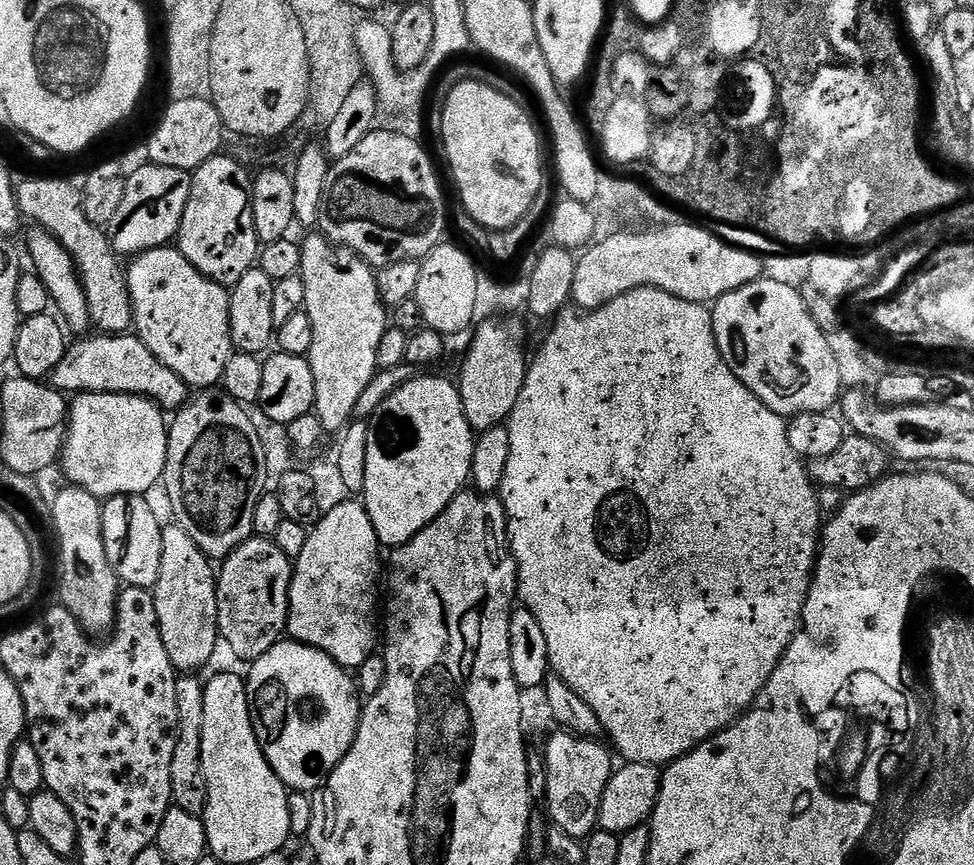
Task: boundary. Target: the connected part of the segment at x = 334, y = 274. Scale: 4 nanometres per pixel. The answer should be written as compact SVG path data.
M308 234L300 244L302 262L299 276L306 286L306 298L303 311L308 313L310 326L314 326L314 342L306 357L310 370L314 374L314 390L316 391L316 407L314 415L324 427L325 433L343 433L353 423L354 413L358 406L358 398L378 371L378 345L382 343L382 334L390 327L390 312L382 302L376 285L376 272L361 256L356 256L349 248L341 248L332 244L322 234Z

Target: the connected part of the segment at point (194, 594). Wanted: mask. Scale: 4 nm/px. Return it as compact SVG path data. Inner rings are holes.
M172 522L164 528L162 534L162 570L158 574L158 582L154 589L156 609L158 610L158 626L162 630L162 643L166 646L166 654L170 654L170 662L176 667L177 673L192 674L196 668L204 668L212 660L216 652L216 644L220 640L218 626L218 598L216 597L216 577L213 561L208 555L182 530L179 524Z

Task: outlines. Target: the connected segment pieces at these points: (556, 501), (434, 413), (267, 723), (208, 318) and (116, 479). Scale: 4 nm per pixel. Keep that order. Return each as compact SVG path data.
M635 288L618 298L614 298L606 306L595 310L577 310L569 306L555 317L552 329L544 340L544 349L540 356L533 355L528 365L528 373L522 386L522 394L518 394L518 402L511 416L506 421L510 434L510 462L506 462L506 478L502 478L499 497L504 503L504 512L508 516L508 542L512 546L512 554L516 558L516 591L518 600L523 607L530 610L538 618L538 626L542 626L542 634L546 634L546 650L551 671L562 678L576 694L598 714L598 722L602 722L604 732L611 747L624 755L625 761L634 764L654 764L667 766L682 758L690 750L694 750L702 742L729 728L735 720L739 720L745 712L755 705L763 692L770 674L778 666L782 654L790 646L790 642L800 630L800 620L804 616L804 603L812 585L812 577L816 570L816 557L822 543L822 519L820 520L820 500L816 497L817 485L808 474L808 464L790 446L788 426L785 417L778 415L770 406L762 403L747 386L743 384L730 370L730 366L722 358L714 338L712 313L703 304L686 302L666 290L657 288Z
M416 374L408 380L370 417L368 441L366 442L366 482L362 503L374 522L376 536L385 549L395 550L410 542L434 518L450 506L459 492L465 491L472 475L472 459L476 436L466 418L459 387L440 376Z
M291 638L270 646L262 658L251 661L246 683L252 706L252 725L258 742L266 754L266 762L278 774L284 785L294 792L309 794L325 787L328 776L346 758L360 725L362 697L353 673L334 658L309 644L299 644Z
M165 246L143 252L127 265L128 289L134 306L134 332L143 344L192 390L212 390L224 379L226 362L234 355L230 338L230 292L225 285L215 284L202 275L180 253L179 247Z
M81 392L68 410L68 434L64 438L62 465L69 485L85 488L98 498L110 496L144 496L164 479L168 453L168 425L159 404L145 396L127 396L109 392Z

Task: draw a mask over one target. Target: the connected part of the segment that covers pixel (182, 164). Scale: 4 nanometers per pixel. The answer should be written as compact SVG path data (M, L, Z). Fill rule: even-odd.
M189 98L172 100L160 116L152 137L146 141L149 161L158 166L170 166L193 173L210 158L221 155L226 129L211 99Z

